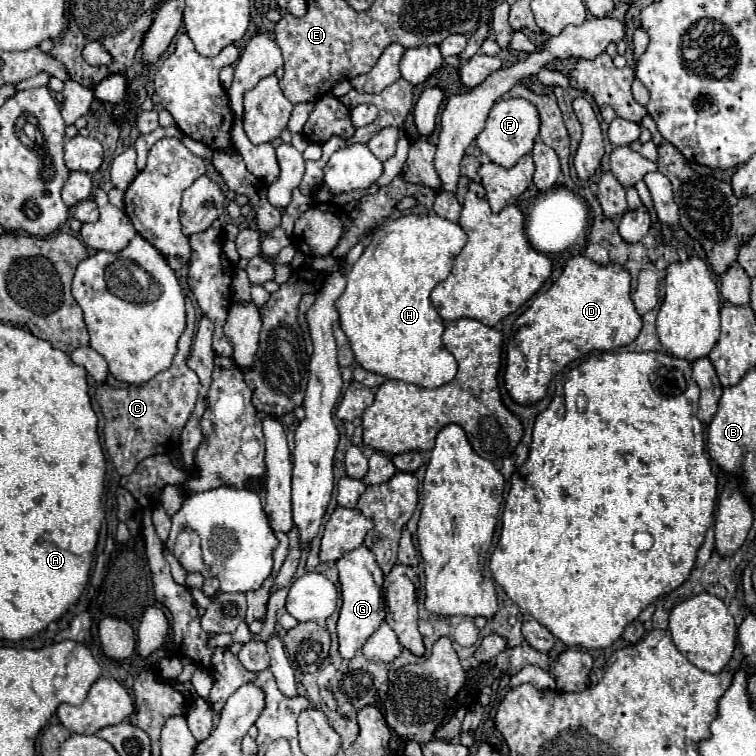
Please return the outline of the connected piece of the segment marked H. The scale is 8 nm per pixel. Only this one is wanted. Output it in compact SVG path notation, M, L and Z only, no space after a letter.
M434 211L424 215L404 215L400 219L388 221L378 231L372 233L362 257L354 263L352 271L346 275L348 285L342 297L336 301L340 313L340 325L350 339L356 361L386 379L398 379L404 383L414 383L420 387L440 387L454 379L456 359L444 347L442 333L444 321L430 301L430 291L450 275L454 257L466 245L466 233L458 223L438 217Z

